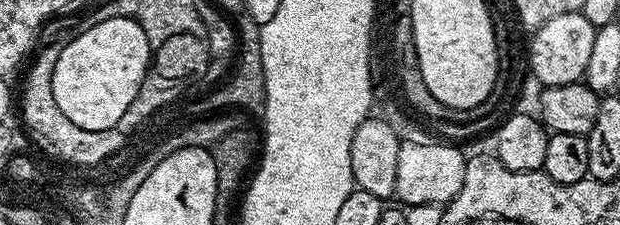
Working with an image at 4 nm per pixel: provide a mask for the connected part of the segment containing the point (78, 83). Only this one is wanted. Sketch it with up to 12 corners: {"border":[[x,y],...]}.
{"border":[[108,17],[61,45],[51,87],[87,131],[115,129],[149,71],[143,27]]}

